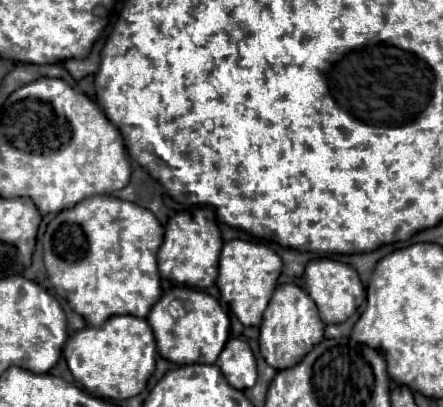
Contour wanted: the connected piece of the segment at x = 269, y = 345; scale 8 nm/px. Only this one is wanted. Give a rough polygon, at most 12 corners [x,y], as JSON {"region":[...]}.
{"region":[[279,284],[263,314],[261,356],[291,368],[323,340],[317,306]]}

